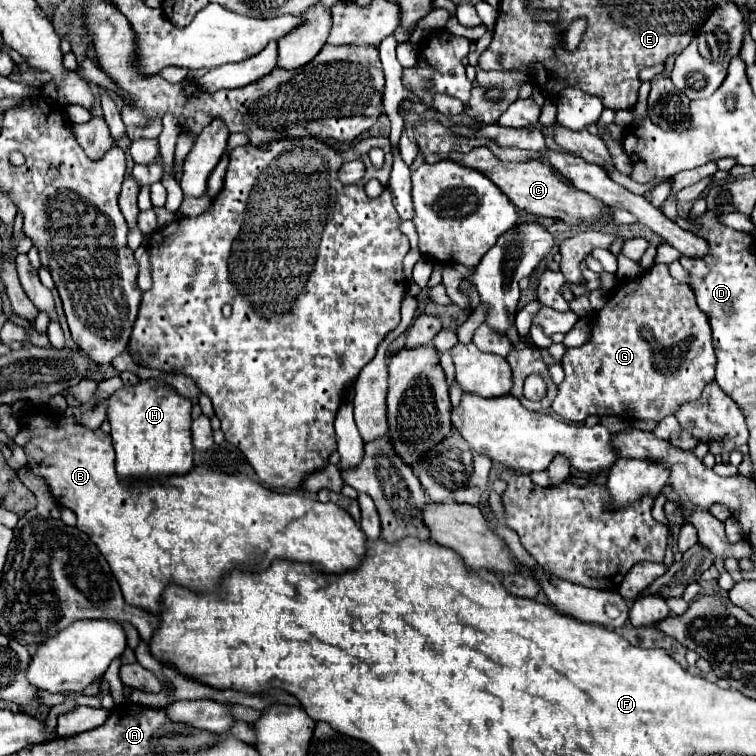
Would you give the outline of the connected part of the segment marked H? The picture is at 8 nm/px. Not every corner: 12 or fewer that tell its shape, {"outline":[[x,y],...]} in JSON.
{"outline":[[157,379],[109,399],[121,479],[193,469],[191,399]]}

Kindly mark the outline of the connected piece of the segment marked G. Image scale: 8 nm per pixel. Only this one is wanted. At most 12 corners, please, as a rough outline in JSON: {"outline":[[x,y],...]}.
{"outline":[[667,265],[621,283],[567,349],[553,411],[661,421],[715,379]]}

